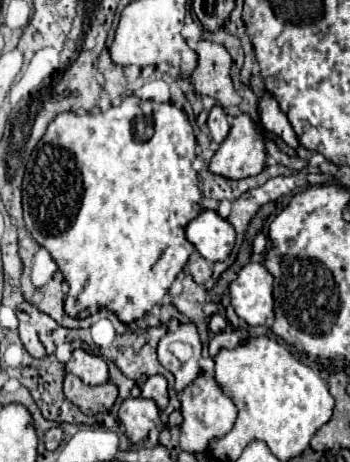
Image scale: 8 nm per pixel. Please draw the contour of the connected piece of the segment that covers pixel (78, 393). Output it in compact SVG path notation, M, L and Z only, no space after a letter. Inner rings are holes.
M66 375L64 377L64 395L70 403L74 403L82 413L86 415L96 415L110 411L118 397L118 387L108 381L102 385L84 385L78 377Z

